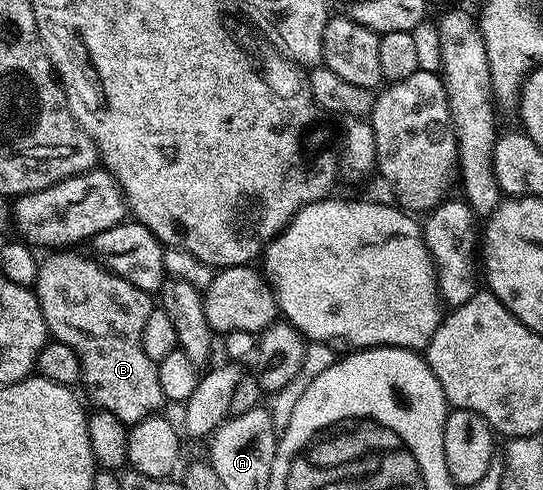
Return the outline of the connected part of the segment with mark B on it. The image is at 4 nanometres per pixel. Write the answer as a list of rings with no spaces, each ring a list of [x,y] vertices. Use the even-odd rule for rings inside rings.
[[[67,252],[50,254],[38,266],[38,281],[32,291],[42,307],[46,331],[76,350],[82,367],[81,383],[91,384],[95,405],[133,426],[164,404],[158,365],[144,354],[142,345],[144,322],[152,307],[151,293],[107,272],[95,259]]]

